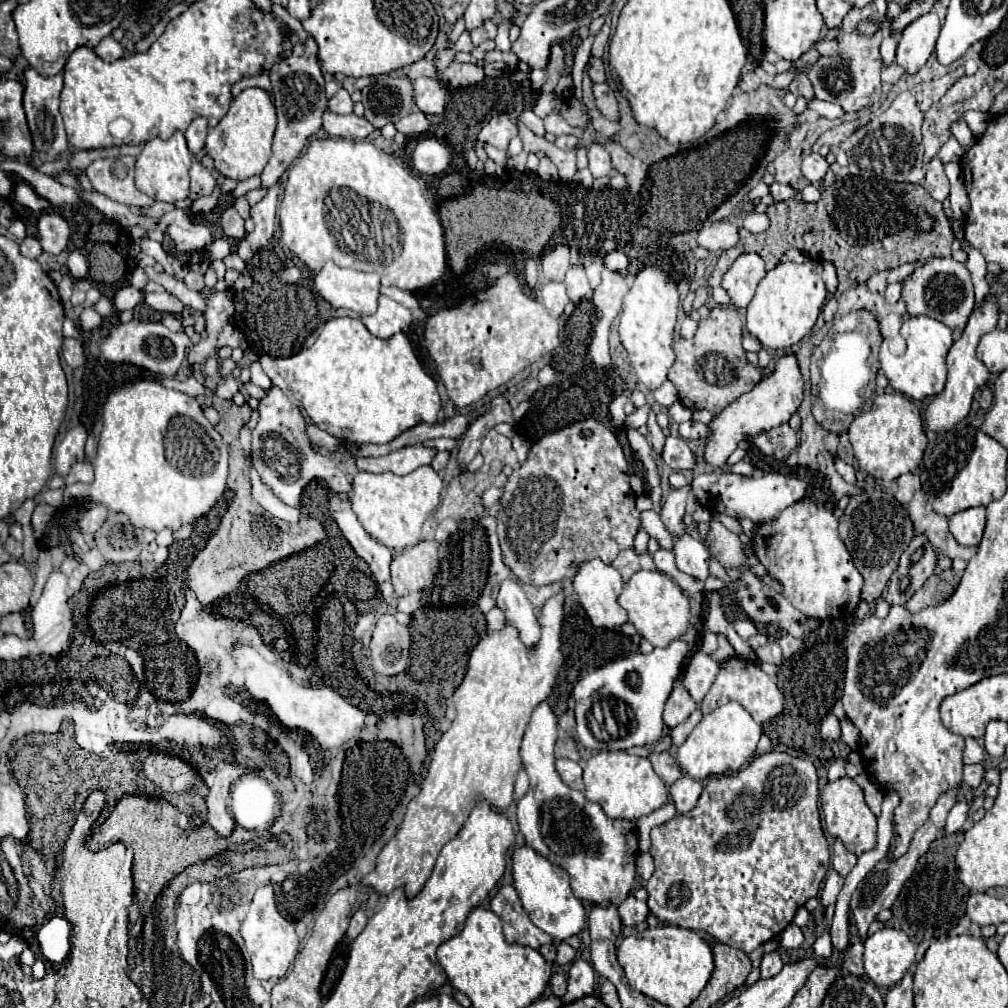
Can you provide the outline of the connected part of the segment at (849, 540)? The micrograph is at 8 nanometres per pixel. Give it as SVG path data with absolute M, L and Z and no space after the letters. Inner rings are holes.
M863 490L861 494L851 496L843 518L839 520L839 538L851 552L853 564L863 576L865 584L861 588L861 600L875 602L881 598L891 574L899 564L899 556L905 552L913 538L913 524L903 510L903 506L889 494L881 490Z

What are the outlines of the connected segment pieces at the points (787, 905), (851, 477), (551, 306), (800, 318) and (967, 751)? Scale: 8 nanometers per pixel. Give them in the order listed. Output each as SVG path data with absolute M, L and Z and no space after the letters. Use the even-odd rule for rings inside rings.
M767 752L767 754L755 756L755 760L747 768L743 768L731 776L711 776L707 786L703 788L703 794L701 794L697 806L691 812L675 814L673 820L669 820L661 826L655 826L651 830L651 850L649 852L655 858L655 872L645 886L649 892L647 904L649 904L651 912L665 924L705 932L711 938L715 938L717 942L723 942L731 948L739 948L747 954L753 952L763 942L779 936L791 924L797 908L803 906L811 896L817 896L817 890L831 866L829 846L827 846L827 838L821 828L821 816L819 816L817 802L819 802L819 790L817 790L817 772L815 772L813 762L807 758L797 758L797 756L785 754L785 752Z
M837 460L837 462L835 462L835 468L837 468L837 472L843 476L843 480L845 480L847 484L853 484L853 486L855 486L857 478L855 478L855 470L853 470L853 466L847 466L845 462Z
M547 282L541 288L541 296L543 296L543 304L547 306L549 314L559 318L569 302L569 296L565 292L565 284L563 282Z
M783 260L773 270L769 270L759 282L755 296L747 306L747 330L765 348L773 348L773 350L791 348L811 332L823 308L825 298L827 298L827 290L813 262L795 264Z
M967 738L965 740L965 748L963 748L963 764L983 762L983 756L985 756L985 750L977 744L977 740Z

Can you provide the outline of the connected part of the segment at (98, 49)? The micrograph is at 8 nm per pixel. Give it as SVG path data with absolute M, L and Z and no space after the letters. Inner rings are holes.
M107 36L95 46L95 54L99 58L103 58L105 62L115 62L115 60L119 60L123 56L123 48L121 48L121 44L117 40Z

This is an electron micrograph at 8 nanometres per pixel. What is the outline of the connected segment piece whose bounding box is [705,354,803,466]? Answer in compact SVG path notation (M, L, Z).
M783 354L775 362L775 370L769 376L765 376L751 392L747 392L747 394L739 396L735 402L731 402L709 424L713 434L707 438L705 460L711 466L723 466L727 462L729 454L739 446L741 440L745 440L747 434L755 436L763 430L771 430L783 422L789 422L791 414L797 412L801 400L803 400L803 376L801 376L797 358L795 358L795 354Z

